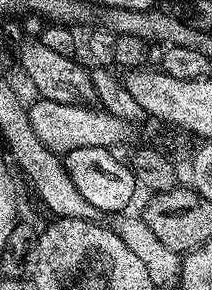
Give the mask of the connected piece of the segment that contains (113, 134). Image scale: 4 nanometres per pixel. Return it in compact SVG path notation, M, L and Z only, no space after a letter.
M34 99L34 102L29 102L28 114L30 117L30 123L32 125L32 131L36 133L36 139L40 139L40 143L44 143L44 147L51 149L53 153L59 155L65 155L72 151L80 151L80 147L100 147L101 149L113 150L114 145L122 145L130 137L130 129L132 129L131 122L124 119L118 119L116 115L112 115L107 109L101 107L95 107L94 105L73 105L72 103L52 103L52 99Z

